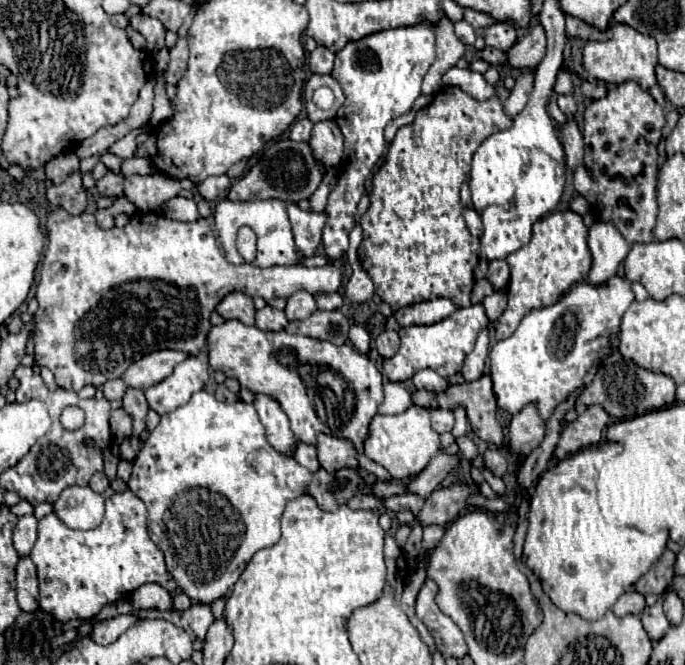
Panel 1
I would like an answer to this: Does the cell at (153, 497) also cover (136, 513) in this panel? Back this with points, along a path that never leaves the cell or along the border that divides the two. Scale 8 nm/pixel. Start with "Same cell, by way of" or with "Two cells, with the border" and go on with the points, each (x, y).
Two cells, with the border (128, 489), (131, 489), (145, 503), (148, 510), (147, 530), (149, 536), (157, 545), (157, 548), (163, 552), (167, 570), (171, 573), (176, 583)

